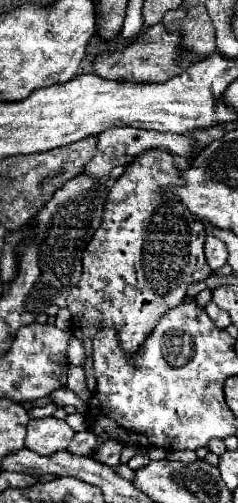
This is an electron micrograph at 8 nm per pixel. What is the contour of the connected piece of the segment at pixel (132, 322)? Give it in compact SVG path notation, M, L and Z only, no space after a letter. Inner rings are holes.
M161 148L141 152L109 188L101 228L95 232L93 240L85 248L83 276L77 288L71 290L67 308L73 314L71 332L83 342L87 350L87 362L83 370L85 370L89 392L93 392L95 388L91 342L101 328L107 328L107 326L115 328L123 350L135 352L145 342L145 336L157 324L161 314L165 314L169 308L175 308L177 304L183 302L187 286L193 282L205 280L211 274L211 268L207 266L205 254L203 254L203 244L207 236L205 224L189 212L189 208L179 200L177 194L165 194L163 188L167 186L185 186L185 180L181 178L173 162L173 154Z

